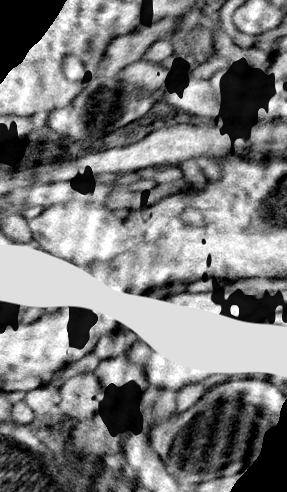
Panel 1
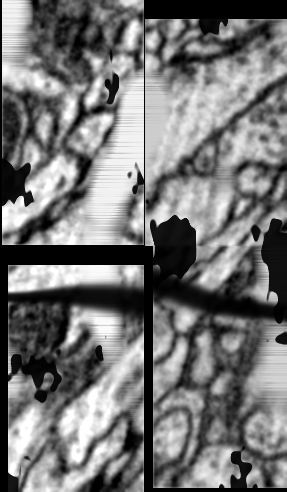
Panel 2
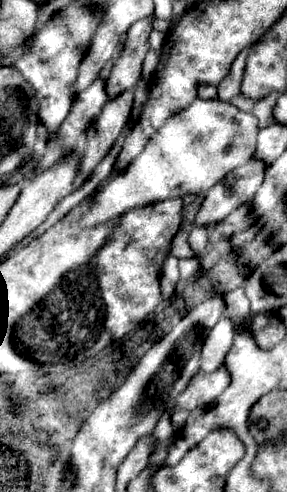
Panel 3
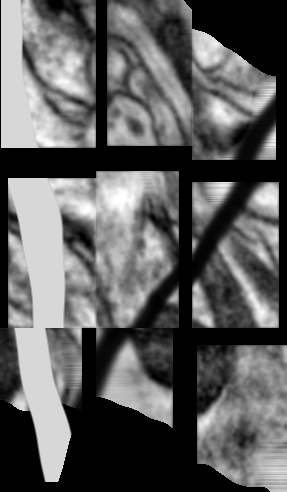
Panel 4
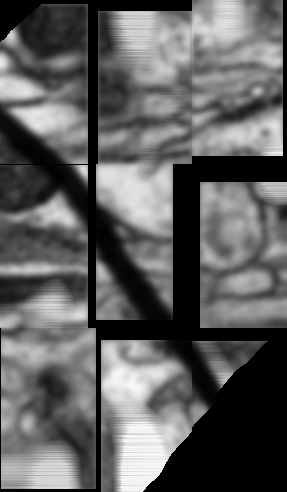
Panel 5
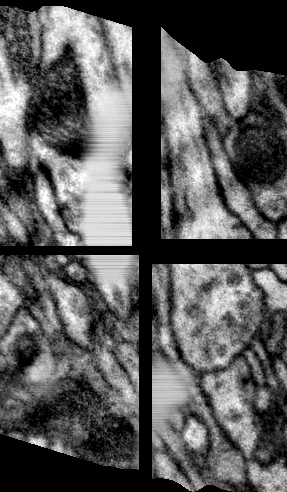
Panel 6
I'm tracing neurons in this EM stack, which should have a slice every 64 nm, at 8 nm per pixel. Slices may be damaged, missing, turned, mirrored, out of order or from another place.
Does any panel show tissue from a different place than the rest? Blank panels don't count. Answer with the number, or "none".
none

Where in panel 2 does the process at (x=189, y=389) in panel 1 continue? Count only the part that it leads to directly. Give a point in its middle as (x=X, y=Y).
(x=32, y=155)

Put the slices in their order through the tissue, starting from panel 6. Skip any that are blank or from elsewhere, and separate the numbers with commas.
6, 5, 3, 4, 2, 1

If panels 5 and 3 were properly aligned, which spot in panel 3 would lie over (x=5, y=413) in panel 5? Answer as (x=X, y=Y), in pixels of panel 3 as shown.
(x=248, y=475)

